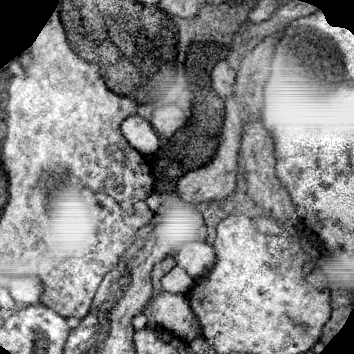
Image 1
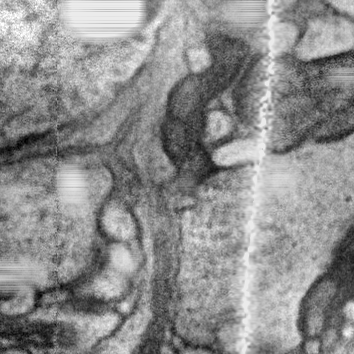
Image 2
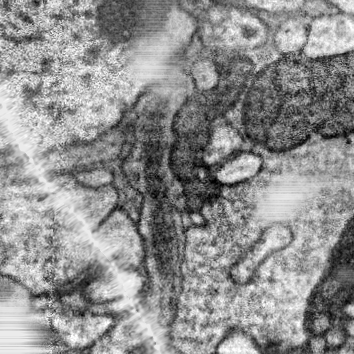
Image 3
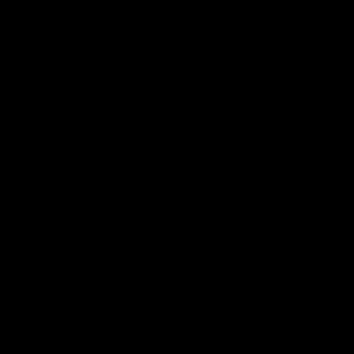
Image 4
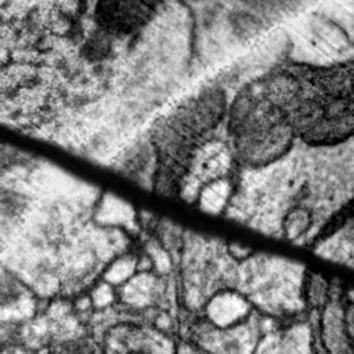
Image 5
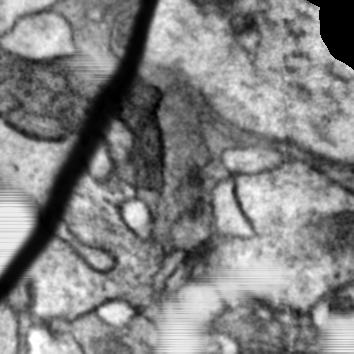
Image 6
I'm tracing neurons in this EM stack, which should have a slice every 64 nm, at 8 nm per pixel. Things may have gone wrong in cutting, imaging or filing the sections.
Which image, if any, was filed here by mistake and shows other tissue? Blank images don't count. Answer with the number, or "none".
none

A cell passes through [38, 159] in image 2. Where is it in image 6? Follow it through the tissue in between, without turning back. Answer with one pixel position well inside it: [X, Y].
[310, 235]

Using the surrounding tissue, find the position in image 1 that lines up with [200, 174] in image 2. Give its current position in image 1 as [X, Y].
[153, 169]

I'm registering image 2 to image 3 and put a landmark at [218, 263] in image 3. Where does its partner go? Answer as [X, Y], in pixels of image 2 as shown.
[214, 245]

